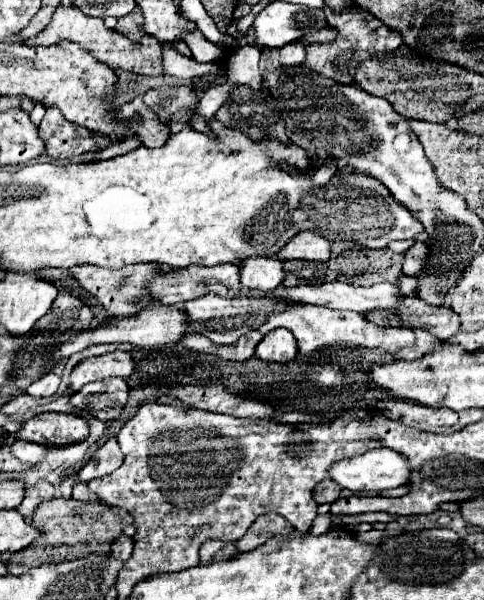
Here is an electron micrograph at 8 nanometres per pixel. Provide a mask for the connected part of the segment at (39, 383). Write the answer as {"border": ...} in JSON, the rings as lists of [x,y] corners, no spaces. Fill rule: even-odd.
{"border":[[[49,372],[43,378],[29,384],[25,392],[29,396],[53,396],[57,392],[57,388],[59,388],[59,382],[61,382],[61,378],[57,374],[53,374],[53,372]]]}

